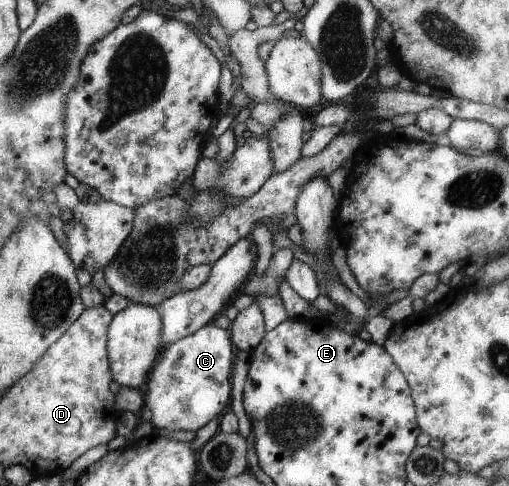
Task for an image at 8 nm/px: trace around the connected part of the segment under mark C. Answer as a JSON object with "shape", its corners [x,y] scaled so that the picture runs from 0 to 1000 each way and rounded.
{"shape":[[[413,663],[391,673],[381,685],[318,714],[297,755],[279,807],[281,835],[297,850],[293,868],[303,881],[336,887],[381,887],[417,862],[428,862],[448,840],[454,821],[454,763],[458,755],[460,710],[452,702],[448,677],[432,677]]]}

